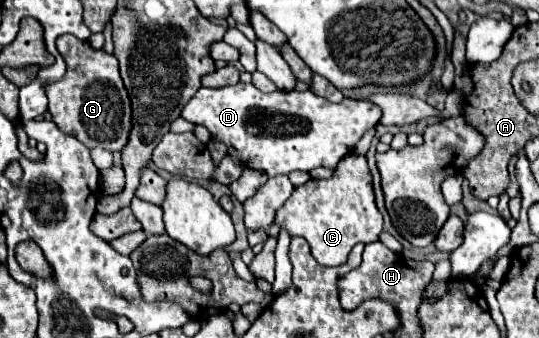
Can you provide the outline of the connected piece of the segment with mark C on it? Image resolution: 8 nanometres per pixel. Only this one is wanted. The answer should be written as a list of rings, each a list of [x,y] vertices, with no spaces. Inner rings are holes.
[[[349,153],[341,159],[329,179],[309,179],[293,189],[285,205],[275,213],[273,225],[289,231],[291,237],[307,239],[313,257],[321,265],[341,265],[353,245],[375,243],[383,233],[383,215],[375,205],[373,177],[365,155]]]

